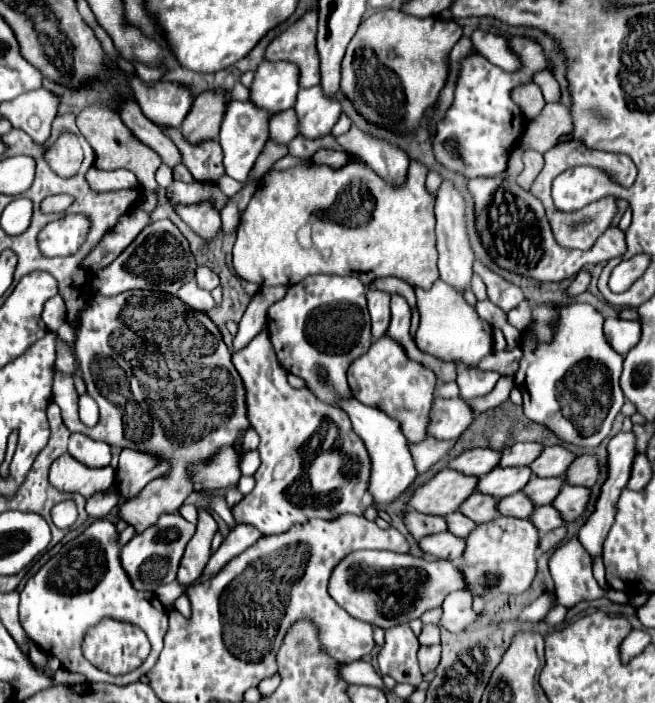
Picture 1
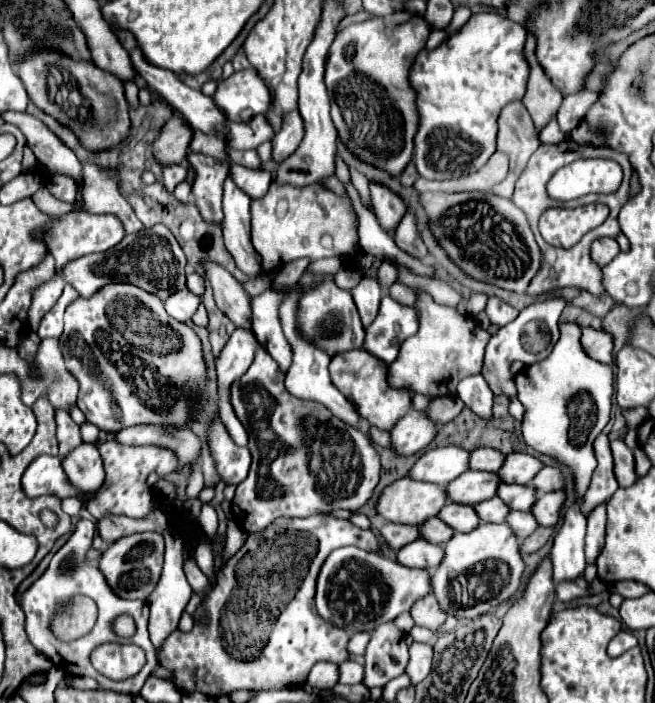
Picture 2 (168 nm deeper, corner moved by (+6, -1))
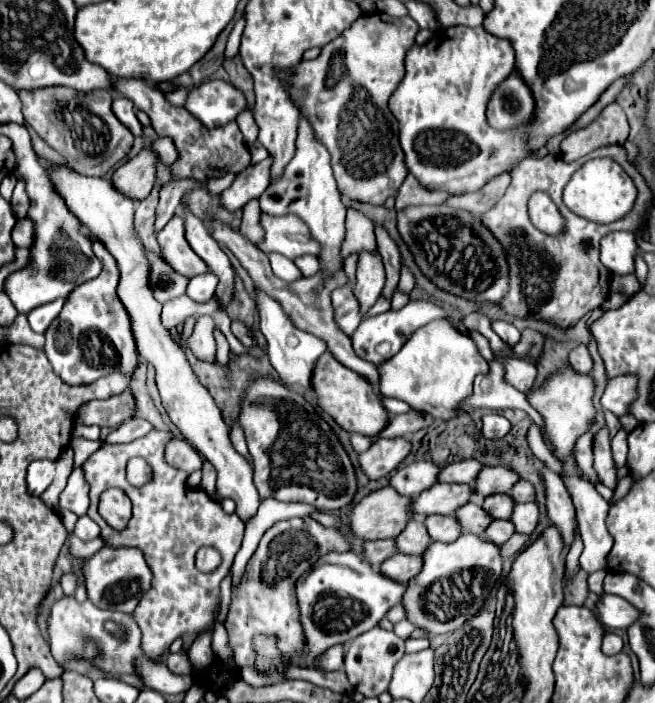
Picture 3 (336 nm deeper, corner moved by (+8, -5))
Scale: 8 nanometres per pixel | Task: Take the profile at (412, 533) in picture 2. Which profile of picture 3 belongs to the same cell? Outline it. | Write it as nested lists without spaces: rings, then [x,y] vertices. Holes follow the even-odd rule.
[[[380,539],[380,541],[366,541],[362,545],[362,559],[372,565],[372,567],[380,567],[380,563],[384,559],[388,559],[390,555],[396,553],[396,545],[394,539]]]

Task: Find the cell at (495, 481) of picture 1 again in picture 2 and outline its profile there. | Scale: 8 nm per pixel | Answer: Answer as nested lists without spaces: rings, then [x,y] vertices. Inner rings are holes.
[[[470,469],[464,475],[460,475],[458,479],[454,479],[454,483],[450,483],[446,487],[446,493],[456,503],[476,505],[486,499],[492,499],[496,495],[500,483],[502,483],[502,479],[498,479],[496,473]]]

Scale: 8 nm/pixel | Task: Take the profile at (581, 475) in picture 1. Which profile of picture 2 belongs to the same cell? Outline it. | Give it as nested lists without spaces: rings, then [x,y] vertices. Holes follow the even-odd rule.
[[[544,467],[538,477],[534,477],[532,481],[534,489],[538,493],[546,493],[546,491],[554,491],[554,489],[562,489],[564,487],[564,475],[560,469],[556,467]]]

